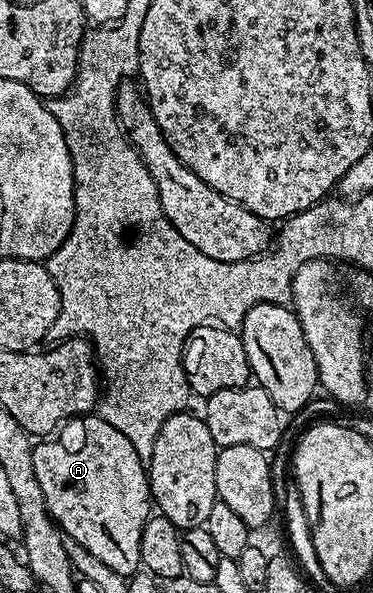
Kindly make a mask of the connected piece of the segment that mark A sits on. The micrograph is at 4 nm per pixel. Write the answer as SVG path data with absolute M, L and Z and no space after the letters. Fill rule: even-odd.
M90 412L68 419L55 436L38 441L33 459L54 523L115 572L138 573L143 528L151 517L151 495L146 463L131 448L131 440L111 428L100 413Z

